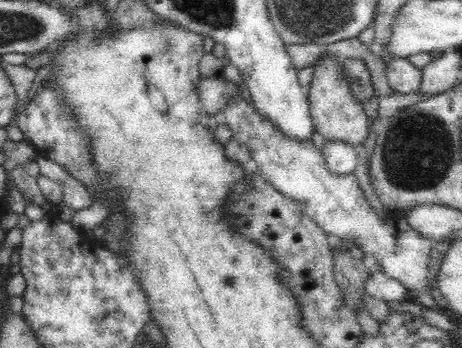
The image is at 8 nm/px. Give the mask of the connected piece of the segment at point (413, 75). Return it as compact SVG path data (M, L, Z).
M396 57L390 59L385 66L385 72L388 83L394 92L402 94L419 92L422 72L408 59Z

